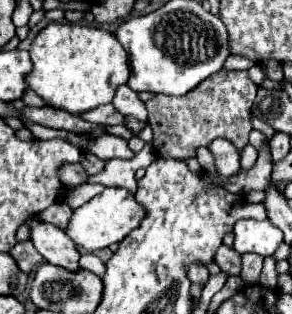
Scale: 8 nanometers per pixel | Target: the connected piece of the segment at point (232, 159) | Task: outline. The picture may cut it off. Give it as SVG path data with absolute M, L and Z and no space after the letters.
M216 139L208 149L216 159L218 175L230 177L240 171L240 155L238 151L234 151L232 143L226 143L226 139Z

